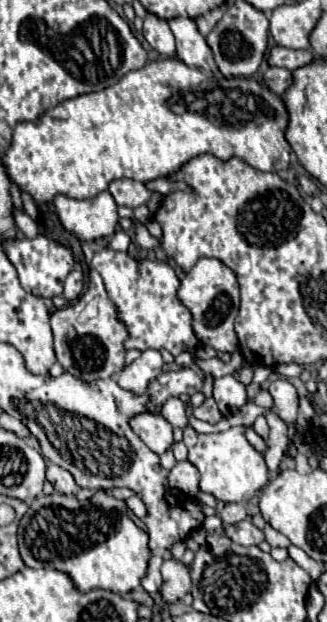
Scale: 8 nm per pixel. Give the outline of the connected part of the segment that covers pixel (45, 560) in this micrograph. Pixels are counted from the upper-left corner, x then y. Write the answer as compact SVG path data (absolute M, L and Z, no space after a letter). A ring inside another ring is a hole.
M99 491L89 501L79 501L77 497L67 497L61 493L37 497L29 505L27 513L23 515L23 519L19 523L17 537L19 537L21 559L25 561L27 567L35 567L35 569L49 567L49 569L57 569L57 571L67 573L71 577L73 585L81 593L87 593L93 589L105 589L105 591L125 595L125 593L137 589L141 585L141 577L145 575L147 565L149 565L149 557L151 557L151 551L147 547L149 535L143 527L139 527L133 519L129 519L117 507L127 509L123 501L113 499L105 491Z

